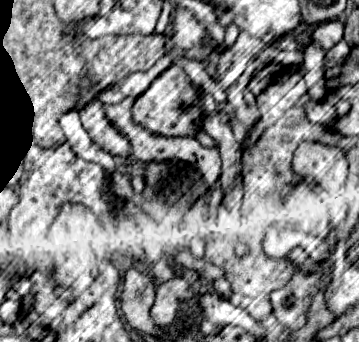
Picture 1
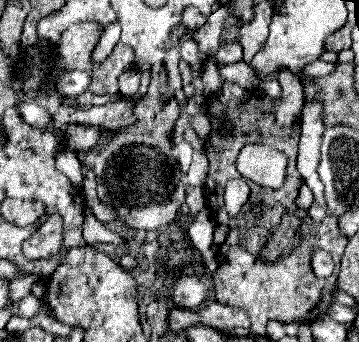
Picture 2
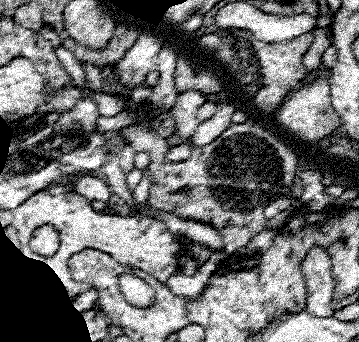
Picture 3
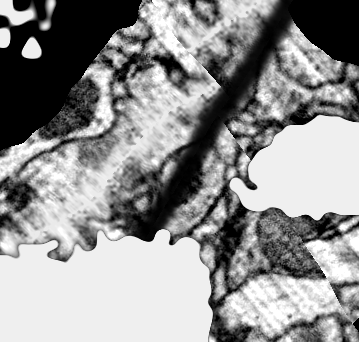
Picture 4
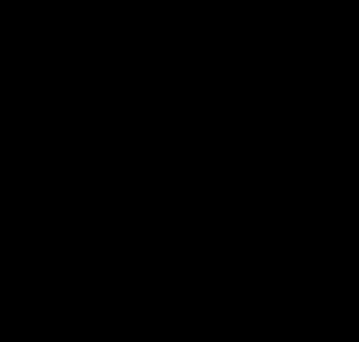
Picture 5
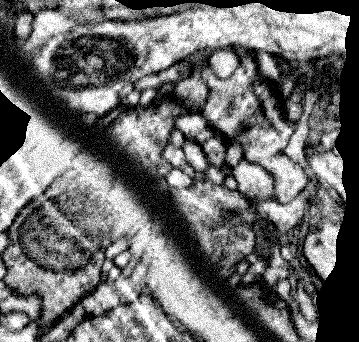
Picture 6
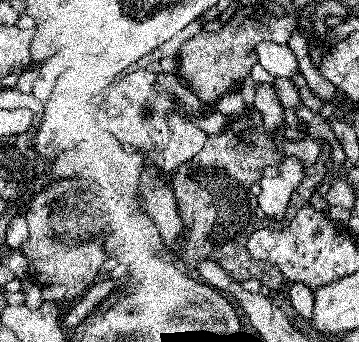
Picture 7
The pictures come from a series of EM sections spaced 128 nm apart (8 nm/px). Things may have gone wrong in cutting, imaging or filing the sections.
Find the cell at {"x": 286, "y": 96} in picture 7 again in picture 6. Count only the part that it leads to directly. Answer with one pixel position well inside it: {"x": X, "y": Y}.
{"x": 194, "y": 153}

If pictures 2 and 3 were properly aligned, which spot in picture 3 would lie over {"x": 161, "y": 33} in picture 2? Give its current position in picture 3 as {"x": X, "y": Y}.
{"x": 116, "y": 238}

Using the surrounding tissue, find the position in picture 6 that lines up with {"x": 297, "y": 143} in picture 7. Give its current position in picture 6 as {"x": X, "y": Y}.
{"x": 227, "y": 218}

